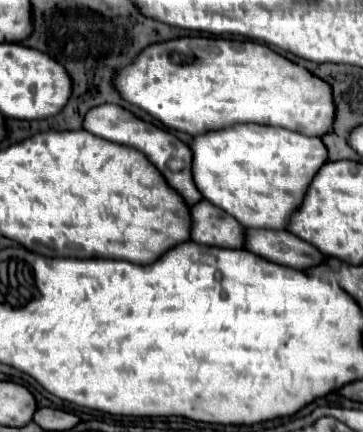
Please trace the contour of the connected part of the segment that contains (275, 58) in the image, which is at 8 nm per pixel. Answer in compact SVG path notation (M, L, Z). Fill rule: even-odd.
M188 36L152 44L134 64L118 70L116 88L124 100L140 106L164 126L192 136L234 124L266 124L322 138L332 132L336 120L328 82L252 40Z

